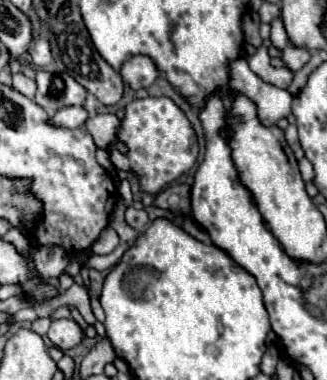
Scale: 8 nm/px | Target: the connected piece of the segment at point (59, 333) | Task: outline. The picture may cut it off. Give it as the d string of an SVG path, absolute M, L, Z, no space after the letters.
M61 318L61 320L51 322L51 328L49 328L47 336L57 348L69 350L69 348L75 348L77 344L81 344L83 330L79 328L79 324L75 324L75 320Z

